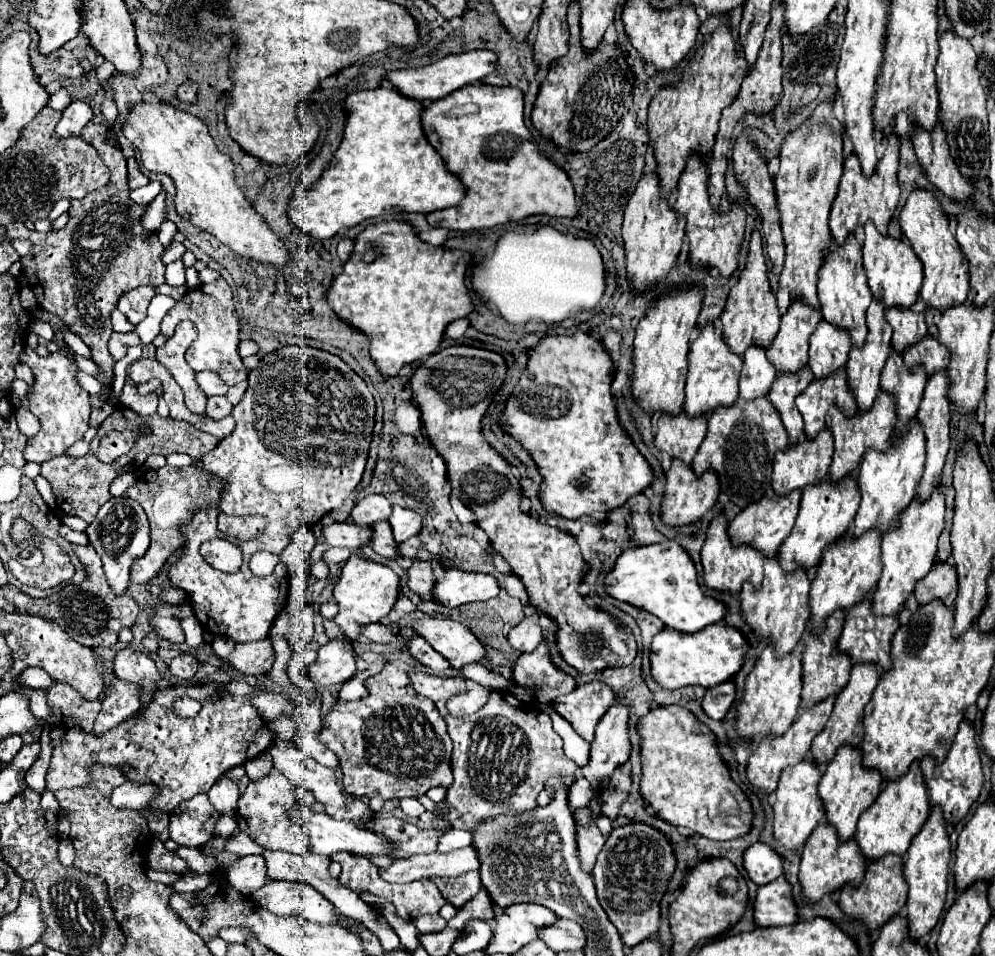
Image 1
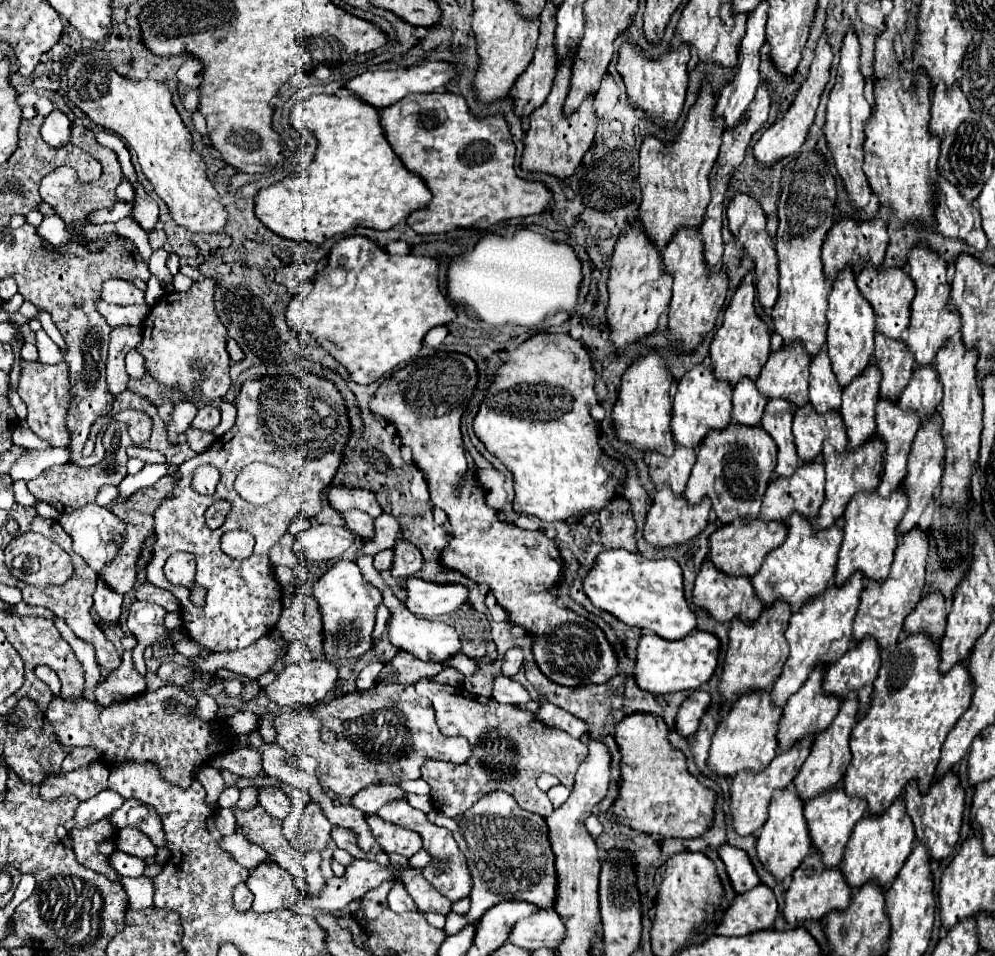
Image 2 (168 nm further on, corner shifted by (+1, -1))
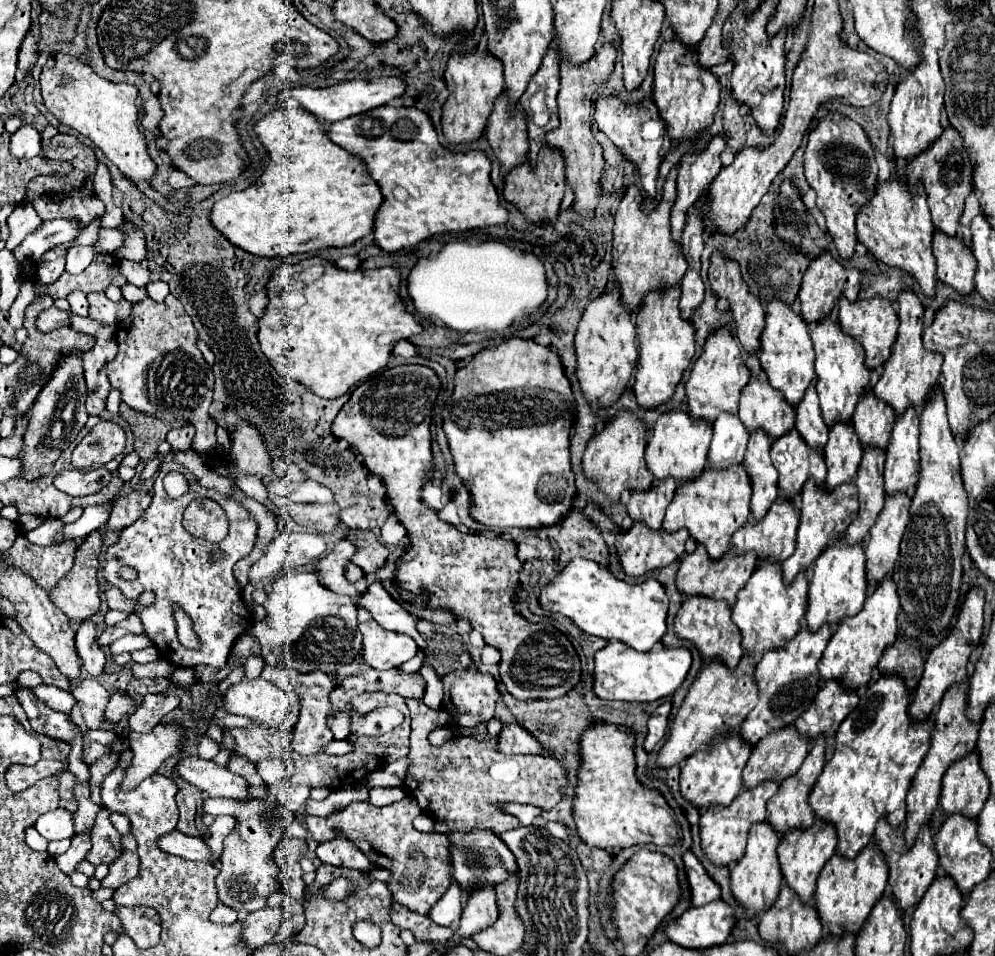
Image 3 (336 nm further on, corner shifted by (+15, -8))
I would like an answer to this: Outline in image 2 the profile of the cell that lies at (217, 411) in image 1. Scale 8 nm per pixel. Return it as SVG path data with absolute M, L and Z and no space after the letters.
M202 405L192 421L192 427L200 431L212 431L218 423L220 423L220 411L214 405Z

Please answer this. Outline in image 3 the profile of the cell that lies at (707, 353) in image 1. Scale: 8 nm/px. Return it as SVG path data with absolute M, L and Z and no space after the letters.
M676 408L662 412L654 424L654 432L646 446L646 462L656 480L672 476L676 482L688 482L706 468L708 446L712 440L712 424L704 418L694 418L688 410Z

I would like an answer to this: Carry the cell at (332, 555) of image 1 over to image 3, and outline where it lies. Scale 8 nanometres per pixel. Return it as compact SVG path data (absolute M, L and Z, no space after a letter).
M366 620L358 628L364 636L364 660L376 670L398 668L418 652L418 644L414 642L414 638L410 638L408 634L388 632L376 620Z

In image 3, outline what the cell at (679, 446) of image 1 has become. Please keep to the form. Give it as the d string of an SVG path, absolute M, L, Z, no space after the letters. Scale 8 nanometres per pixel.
M664 478L650 486L648 490L638 490L634 488L630 492L630 500L626 504L628 514L634 522L644 522L650 528L660 528L664 510L670 504L672 496L676 490L676 480L674 478Z

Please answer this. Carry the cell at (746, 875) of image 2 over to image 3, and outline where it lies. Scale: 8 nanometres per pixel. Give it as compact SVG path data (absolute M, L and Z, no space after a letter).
M690 850L684 852L684 866L686 866L686 874L688 874L688 882L690 882L690 890L692 890L692 904L694 906L706 906L706 904L710 904L710 902L720 898L720 894L722 894L720 886L706 872L706 868L694 856L694 852L690 852Z

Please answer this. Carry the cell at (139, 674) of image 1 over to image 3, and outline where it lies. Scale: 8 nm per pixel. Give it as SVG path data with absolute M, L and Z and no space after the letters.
M18 530L18 538L14 546L6 552L6 566L14 564L22 568L24 574L32 576L34 582L50 592L60 578L64 578L74 564L76 542L68 542L64 546L36 546L32 544L22 530Z

